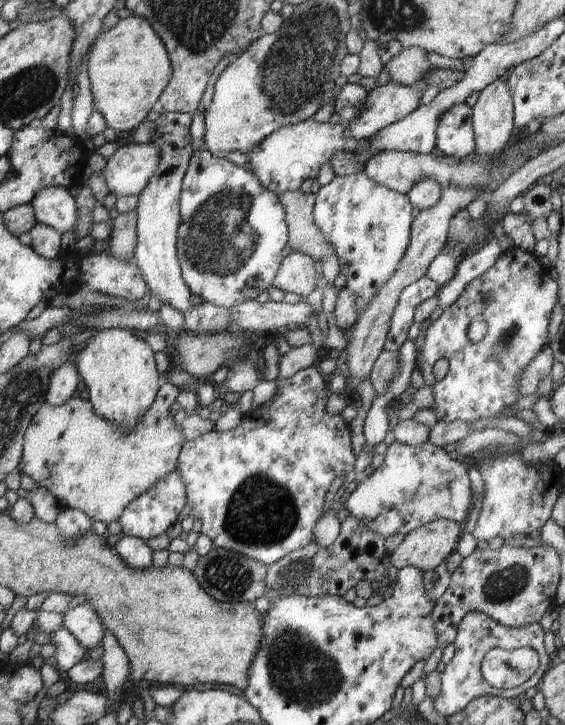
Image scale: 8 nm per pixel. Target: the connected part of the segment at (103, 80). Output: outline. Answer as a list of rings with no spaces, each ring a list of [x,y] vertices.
[[[130,15],[124,20],[120,19],[111,30],[106,30],[106,32],[102,30],[96,39],[91,46],[92,51],[88,60],[90,91],[94,107],[104,116],[108,128],[131,132],[146,121],[146,117],[171,80],[173,71],[166,46],[150,22],[139,15]]]

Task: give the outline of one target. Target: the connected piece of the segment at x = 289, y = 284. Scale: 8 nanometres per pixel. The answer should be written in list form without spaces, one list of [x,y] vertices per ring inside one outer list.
[[[292,252],[290,256],[283,258],[273,287],[283,290],[284,293],[308,297],[320,284],[314,264],[315,261],[310,256]]]

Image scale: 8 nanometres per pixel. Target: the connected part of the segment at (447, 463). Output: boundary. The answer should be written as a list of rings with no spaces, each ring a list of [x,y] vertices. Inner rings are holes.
[[[395,441],[385,456],[382,466],[340,504],[371,532],[388,538],[399,533],[408,535],[436,520],[460,524],[472,520],[473,491],[465,459],[452,460],[443,448],[428,441],[423,446],[407,446]]]

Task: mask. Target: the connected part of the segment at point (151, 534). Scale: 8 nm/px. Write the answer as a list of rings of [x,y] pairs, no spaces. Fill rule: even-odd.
[[[174,470],[156,482],[147,492],[144,492],[139,498],[132,500],[129,506],[126,506],[124,513],[120,518],[122,534],[144,540],[160,536],[166,533],[166,530],[178,520],[178,515],[184,510],[187,504],[186,486],[181,478],[180,472]]]

